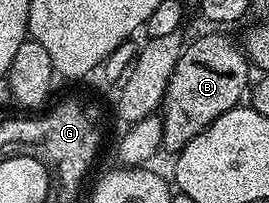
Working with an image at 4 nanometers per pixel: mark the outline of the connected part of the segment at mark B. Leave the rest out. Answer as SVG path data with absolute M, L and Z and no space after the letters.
M202 36L199 40L191 39L168 82L165 101L160 109L162 148L181 150L188 142L192 142L192 138L196 138L196 134L216 122L220 114L239 107L252 80L250 72L252 68L245 51L239 45L237 48L228 37Z

